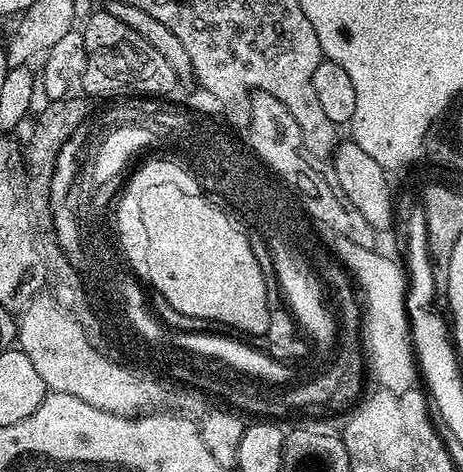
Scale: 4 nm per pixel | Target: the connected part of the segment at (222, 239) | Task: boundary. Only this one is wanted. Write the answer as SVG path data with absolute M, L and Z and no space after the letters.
M145 160L149 168L146 172L141 172L141 177L134 180L131 176L128 178L133 182L133 188L130 191L122 191L119 196L119 204L121 202L121 214L119 214L120 234L122 236L122 244L127 249L127 258L129 259L129 267L146 285L150 284L152 291L156 295L161 296L167 301L170 309L179 315L189 316L190 321L196 320L214 320L217 324L226 324L229 329L237 334L244 334L246 337L257 336L264 337L267 326L269 325L269 299L267 298L267 286L265 285L265 274L260 269L259 262L256 261L255 254L252 253L252 248L247 242L247 238L241 230L234 225L229 228L228 222L222 222L218 212L213 212L210 204L198 202L193 184L185 183L185 175L181 172L176 172L172 166L151 164Z

